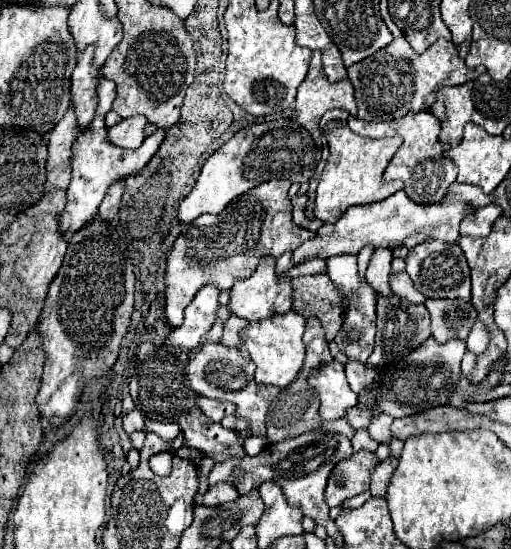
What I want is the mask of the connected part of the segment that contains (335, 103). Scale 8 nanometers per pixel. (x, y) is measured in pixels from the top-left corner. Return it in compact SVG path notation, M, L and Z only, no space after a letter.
M312 51L310 71L306 81L298 87L298 95L294 101L296 121L312 133L314 139L320 137L320 117L330 109L346 109L350 115L356 115L354 89L348 79L330 83L322 71L320 51Z

